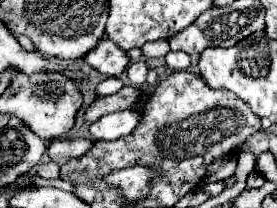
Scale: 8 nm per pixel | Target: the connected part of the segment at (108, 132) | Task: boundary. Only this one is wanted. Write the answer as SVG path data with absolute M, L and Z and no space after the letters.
M144 90L136 108L130 110L122 110L122 112L114 112L114 114L106 114L100 120L96 120L90 126L90 134L94 140L118 140L122 136L128 136L130 132L134 132L134 128L140 124L146 104L150 100L150 94Z

